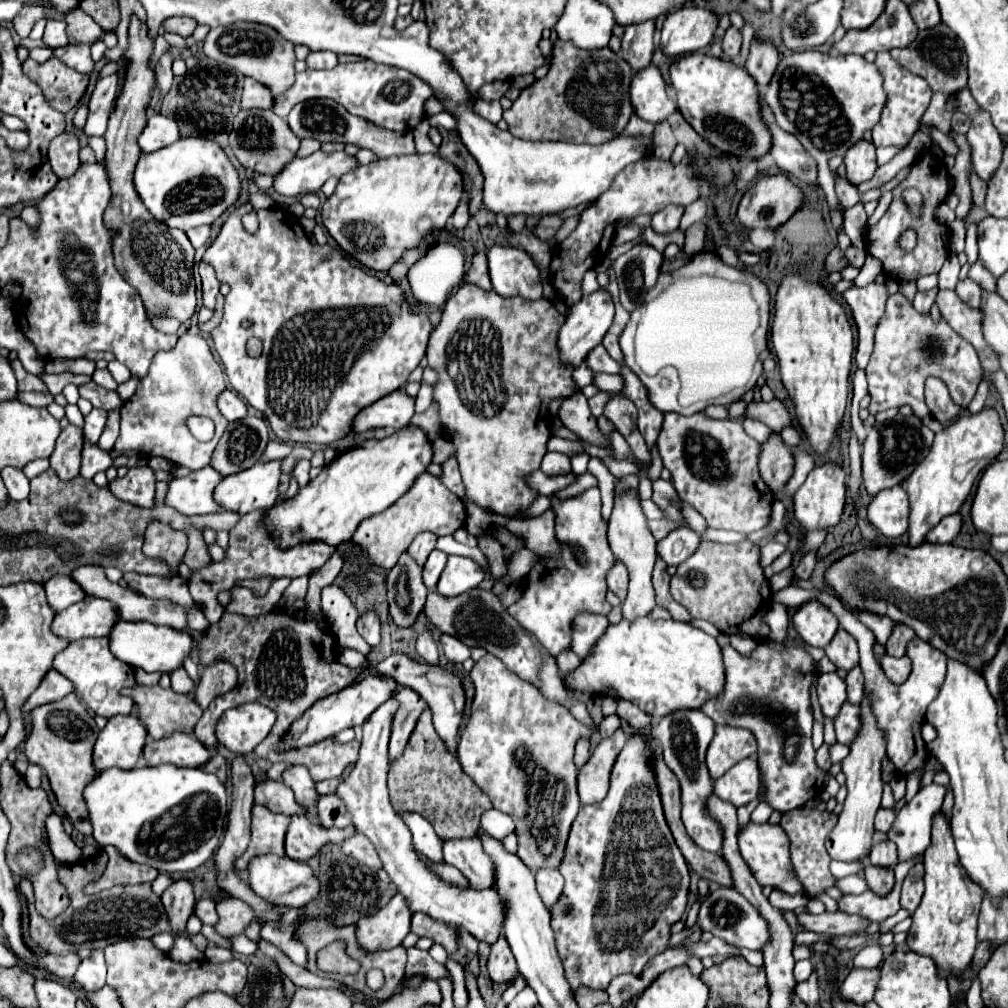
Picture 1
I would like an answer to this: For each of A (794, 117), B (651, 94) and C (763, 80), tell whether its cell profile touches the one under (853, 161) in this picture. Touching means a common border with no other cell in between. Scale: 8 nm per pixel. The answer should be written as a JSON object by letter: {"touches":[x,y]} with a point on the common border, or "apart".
{"A":{"touches":[851,147]},"B":"apart","C":"apart"}

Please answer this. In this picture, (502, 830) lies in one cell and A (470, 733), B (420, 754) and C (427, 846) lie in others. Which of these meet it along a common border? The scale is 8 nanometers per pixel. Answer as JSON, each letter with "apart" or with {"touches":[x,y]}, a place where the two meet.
{"A":{"touches":[507,815]},"B":{"touches":[480,819]},"C":"apart"}

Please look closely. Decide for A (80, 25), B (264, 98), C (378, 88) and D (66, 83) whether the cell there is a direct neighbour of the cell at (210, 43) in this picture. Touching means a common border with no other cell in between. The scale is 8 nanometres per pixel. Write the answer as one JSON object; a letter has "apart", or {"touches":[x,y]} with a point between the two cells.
{"A":"apart","B":{"touches":[261,84]},"C":{"touches":[287,89]},"D":"apart"}

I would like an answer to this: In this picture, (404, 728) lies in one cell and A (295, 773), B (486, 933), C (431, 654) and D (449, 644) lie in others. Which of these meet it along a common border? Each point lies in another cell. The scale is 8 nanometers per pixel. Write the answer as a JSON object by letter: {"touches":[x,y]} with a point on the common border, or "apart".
{"A":"apart","B":{"touches":[390,728]},"C":"apart","D":"apart"}

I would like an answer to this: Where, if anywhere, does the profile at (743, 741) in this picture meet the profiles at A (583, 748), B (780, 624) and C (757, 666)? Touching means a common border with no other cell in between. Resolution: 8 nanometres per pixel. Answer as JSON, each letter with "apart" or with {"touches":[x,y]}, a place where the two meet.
{"A":"apart","B":"apart","C":{"touches":[747,729]}}

